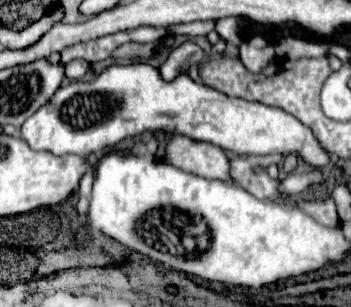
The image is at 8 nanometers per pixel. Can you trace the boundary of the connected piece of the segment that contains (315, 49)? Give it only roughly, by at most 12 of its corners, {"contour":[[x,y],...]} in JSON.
{"contour":[[284,38],[276,56],[298,60],[328,54],[328,44],[302,38]]}

